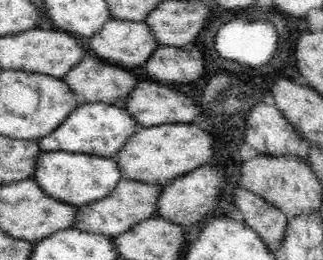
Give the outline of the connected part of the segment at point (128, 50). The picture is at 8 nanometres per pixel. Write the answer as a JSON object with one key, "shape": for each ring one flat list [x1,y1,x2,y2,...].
{"shape":[[121,18,105,23,96,34,89,36,89,47,96,56,99,55,107,63,117,63,123,69,145,65,159,45,161,44,154,38,150,27,144,21,129,21]]}

